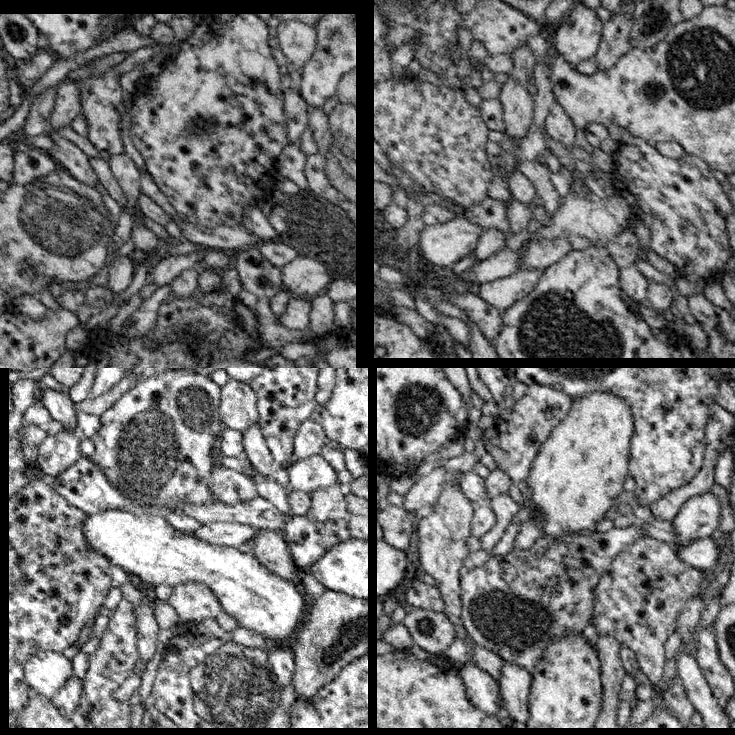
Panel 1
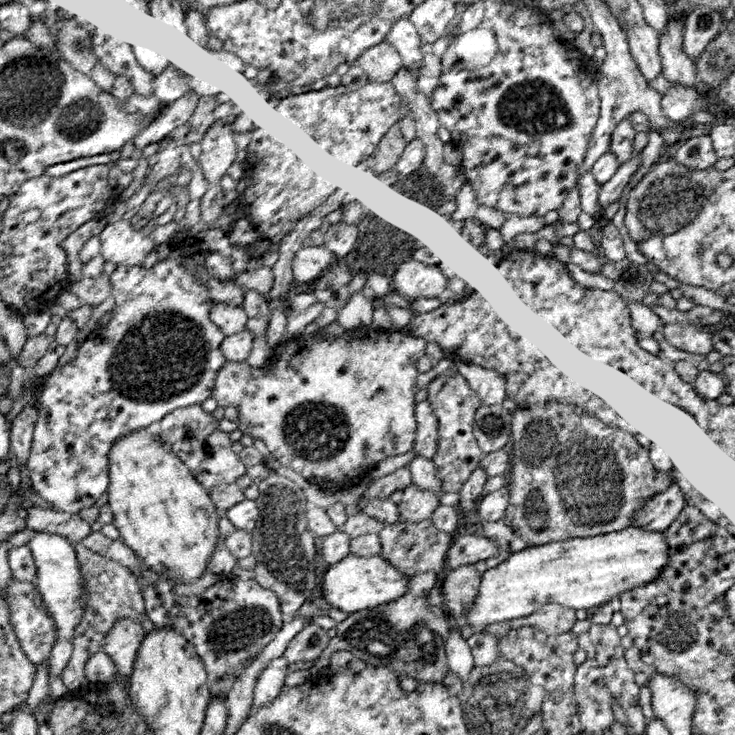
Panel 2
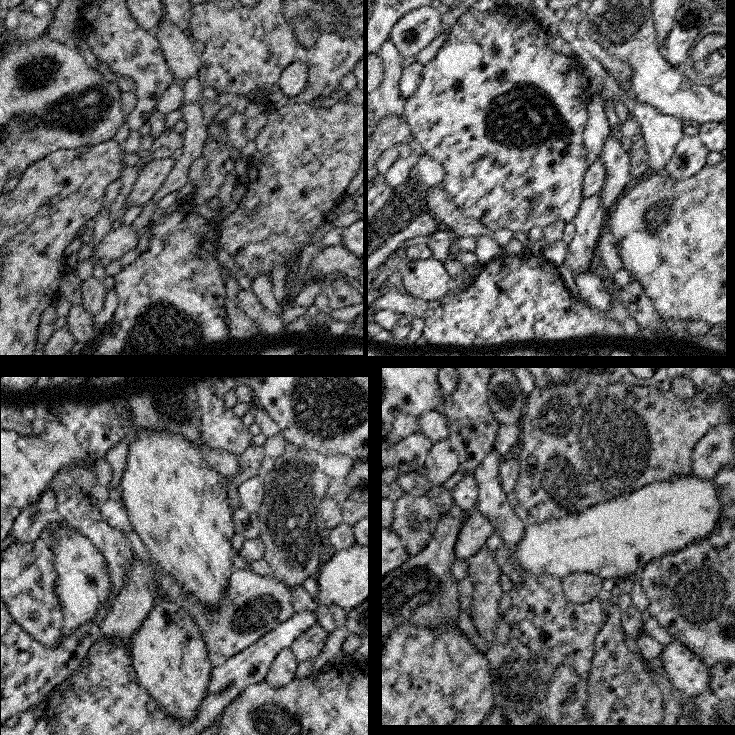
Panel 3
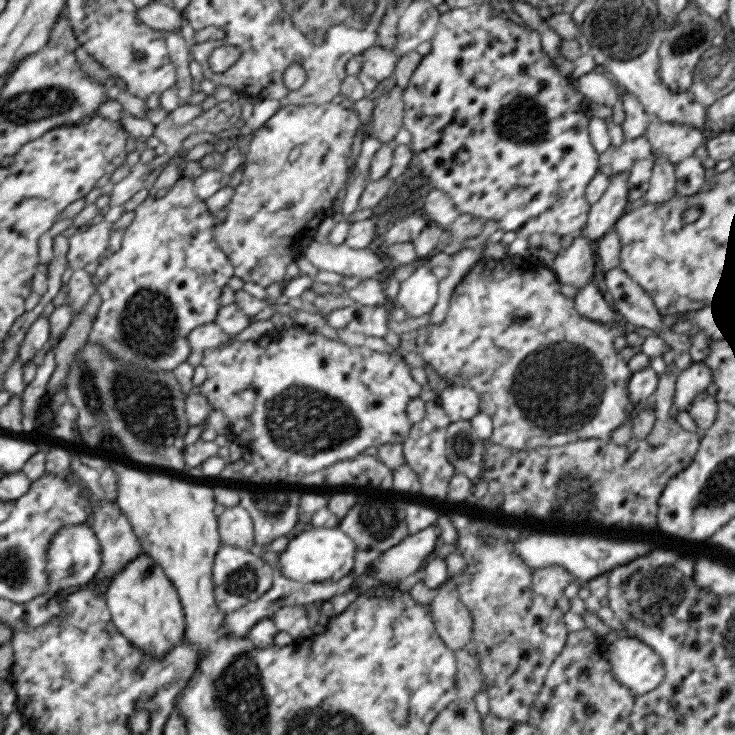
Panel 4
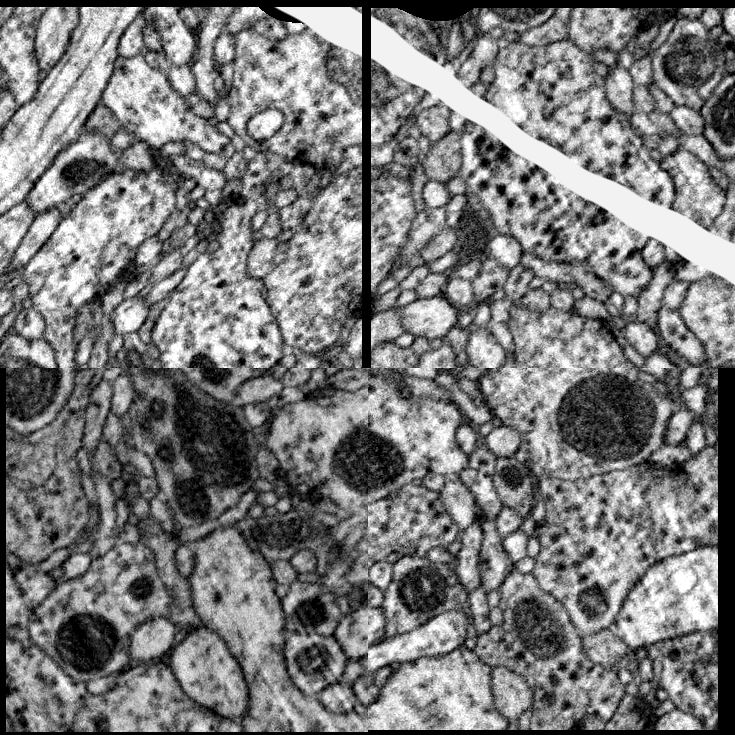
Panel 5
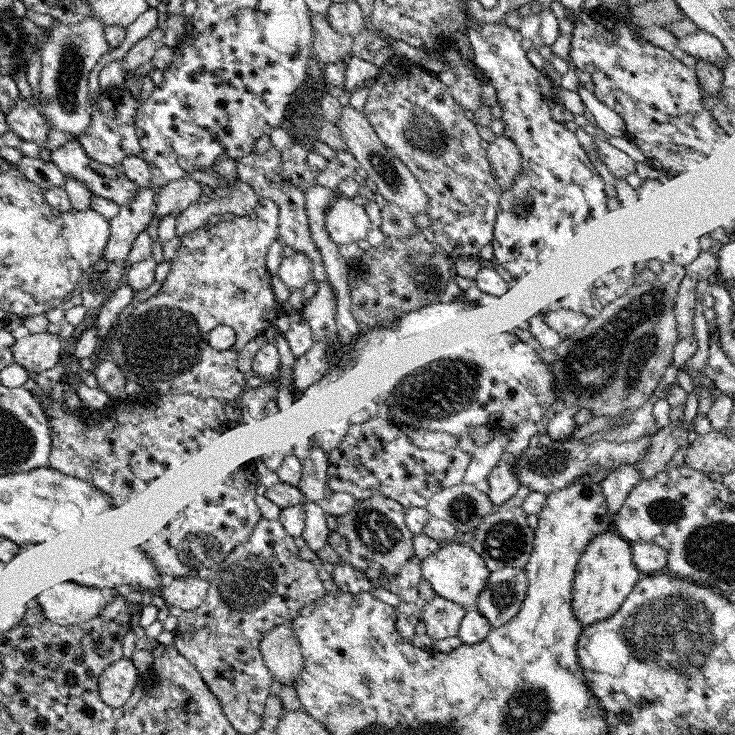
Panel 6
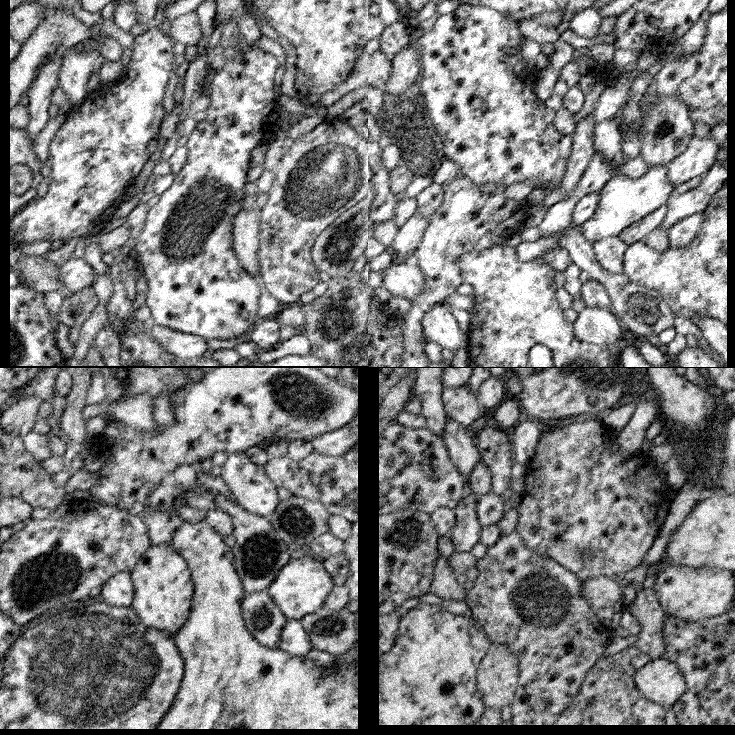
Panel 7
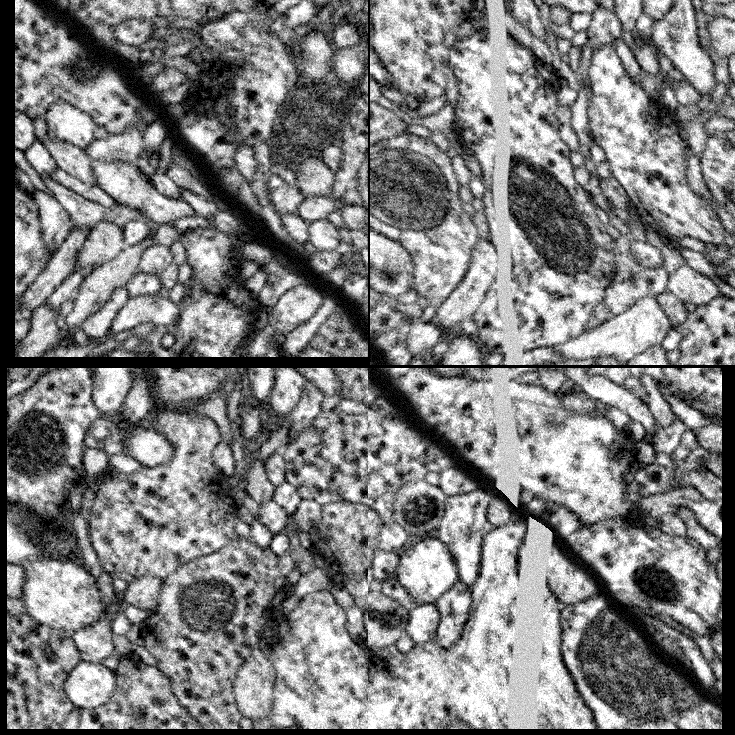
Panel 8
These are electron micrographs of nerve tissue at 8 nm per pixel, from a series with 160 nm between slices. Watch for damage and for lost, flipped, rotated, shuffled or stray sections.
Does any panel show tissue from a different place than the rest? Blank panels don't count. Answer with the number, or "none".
none

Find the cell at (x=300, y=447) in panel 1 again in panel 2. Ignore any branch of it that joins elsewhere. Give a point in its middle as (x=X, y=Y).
(x=428, y=427)

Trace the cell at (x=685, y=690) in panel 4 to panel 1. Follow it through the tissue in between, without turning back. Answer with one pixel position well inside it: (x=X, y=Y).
(x=46, y=584)

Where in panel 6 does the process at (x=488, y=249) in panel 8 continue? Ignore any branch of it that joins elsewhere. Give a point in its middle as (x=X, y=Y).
(x=503, y=159)

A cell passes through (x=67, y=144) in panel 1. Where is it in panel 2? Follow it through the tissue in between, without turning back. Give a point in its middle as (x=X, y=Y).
(x=608, y=194)

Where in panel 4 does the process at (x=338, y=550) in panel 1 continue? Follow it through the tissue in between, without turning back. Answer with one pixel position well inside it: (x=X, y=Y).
(x=319, y=555)

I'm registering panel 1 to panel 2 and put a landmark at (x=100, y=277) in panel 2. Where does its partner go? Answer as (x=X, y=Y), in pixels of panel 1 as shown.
(x=631, y=255)

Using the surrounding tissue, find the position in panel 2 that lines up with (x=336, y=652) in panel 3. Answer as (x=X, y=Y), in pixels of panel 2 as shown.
(x=330, y=659)

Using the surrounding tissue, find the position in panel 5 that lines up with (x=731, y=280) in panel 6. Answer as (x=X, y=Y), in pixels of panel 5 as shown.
(x=70, y=355)

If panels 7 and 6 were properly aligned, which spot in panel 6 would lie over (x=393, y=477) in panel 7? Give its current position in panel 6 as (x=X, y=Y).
(x=386, y=472)

